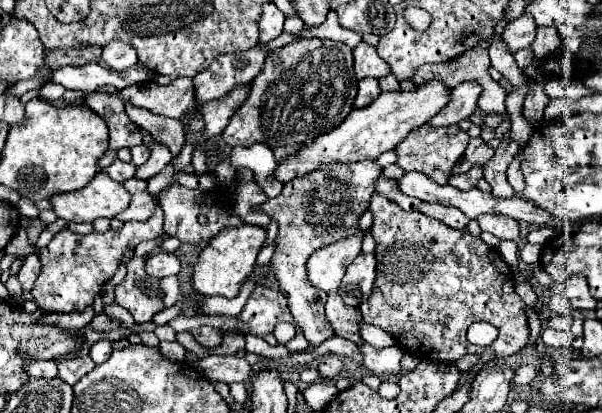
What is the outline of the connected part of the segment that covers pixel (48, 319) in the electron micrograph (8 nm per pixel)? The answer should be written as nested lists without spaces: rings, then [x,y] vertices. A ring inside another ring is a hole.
[[[85,308],[83,312],[69,312],[69,314],[43,314],[43,318],[39,318],[39,322],[49,324],[49,326],[59,326],[61,330],[81,330],[85,326],[89,326],[89,322],[93,320],[93,308]]]

